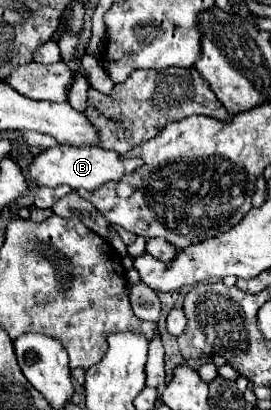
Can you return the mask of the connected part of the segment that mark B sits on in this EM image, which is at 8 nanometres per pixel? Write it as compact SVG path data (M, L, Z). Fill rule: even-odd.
M61 145L61 147L51 147L51 149L39 153L33 159L29 173L37 185L47 185L47 187L69 185L71 189L97 189L97 185L103 185L105 181L131 173L133 169L141 167L141 163L143 163L141 159L123 159L117 151L109 151L109 149L101 149L101 147Z

